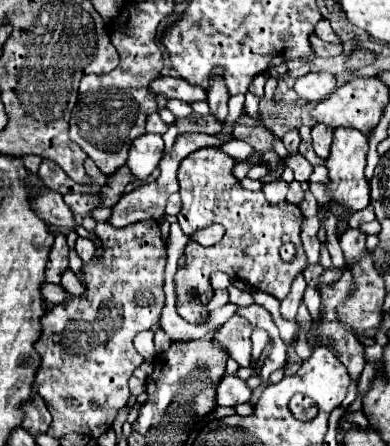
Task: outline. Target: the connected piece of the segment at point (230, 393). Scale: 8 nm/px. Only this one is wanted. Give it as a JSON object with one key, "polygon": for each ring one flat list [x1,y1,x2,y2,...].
{"polygon":[[226,376,218,384,218,406,238,406,244,402,250,402,252,388,246,384,246,380]]}

